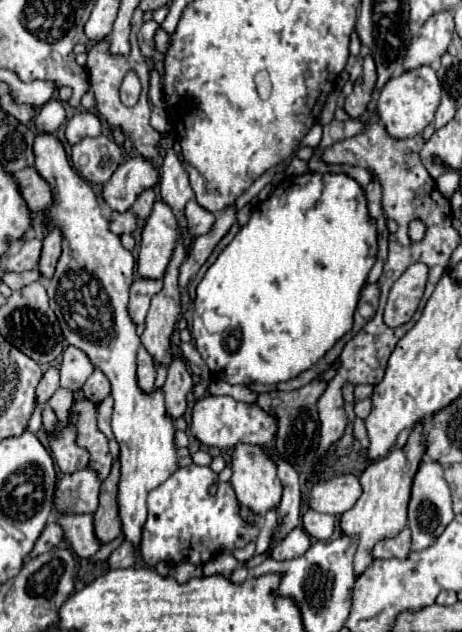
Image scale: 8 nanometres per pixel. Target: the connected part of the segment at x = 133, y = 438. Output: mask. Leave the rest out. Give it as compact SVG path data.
M39 133L33 153L35 169L47 181L53 195L49 221L57 223L63 233L65 251L73 255L59 257L57 271L47 281L49 305L59 319L67 343L85 351L91 363L101 369L111 383L111 395L115 399L111 427L121 447L121 479L117 493L121 533L125 541L139 547L141 529L147 519L147 493L175 473L177 449L173 443L173 421L165 415L163 391L143 395L135 383L135 357L141 340L135 323L127 313L135 259L131 251L121 245L119 237L109 231L109 221L101 215L93 189L71 169L59 139L55 135Z

